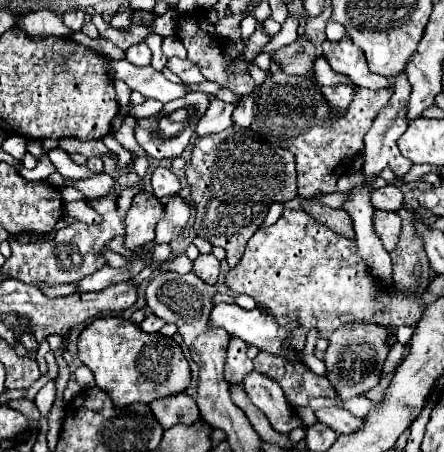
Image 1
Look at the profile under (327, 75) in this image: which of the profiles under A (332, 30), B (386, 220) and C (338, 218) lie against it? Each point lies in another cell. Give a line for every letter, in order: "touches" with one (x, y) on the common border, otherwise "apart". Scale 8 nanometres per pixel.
A: apart
B: apart
C: apart

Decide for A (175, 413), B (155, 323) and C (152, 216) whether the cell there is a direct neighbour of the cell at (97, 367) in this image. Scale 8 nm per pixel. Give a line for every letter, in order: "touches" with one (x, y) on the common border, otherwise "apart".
A: touches (166, 397)
B: touches (147, 331)
C: apart

